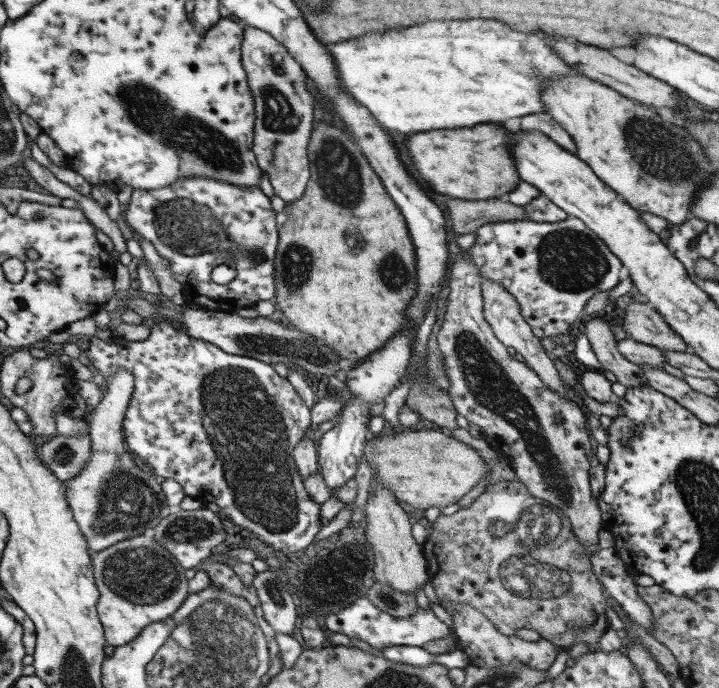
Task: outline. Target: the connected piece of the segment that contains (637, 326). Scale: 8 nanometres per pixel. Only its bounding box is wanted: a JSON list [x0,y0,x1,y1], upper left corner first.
[622,292,689,352]

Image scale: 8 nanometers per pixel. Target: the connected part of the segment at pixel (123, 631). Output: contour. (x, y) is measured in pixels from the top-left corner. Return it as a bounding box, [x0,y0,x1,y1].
[91,534,189,647]

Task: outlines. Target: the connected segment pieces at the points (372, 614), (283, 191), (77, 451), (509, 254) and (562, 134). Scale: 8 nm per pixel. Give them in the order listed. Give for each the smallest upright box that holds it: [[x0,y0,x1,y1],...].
[[326,598,452,650],[241,26,314,204],[37,434,90,481],[464,216,620,339],[520,112,577,154]]

